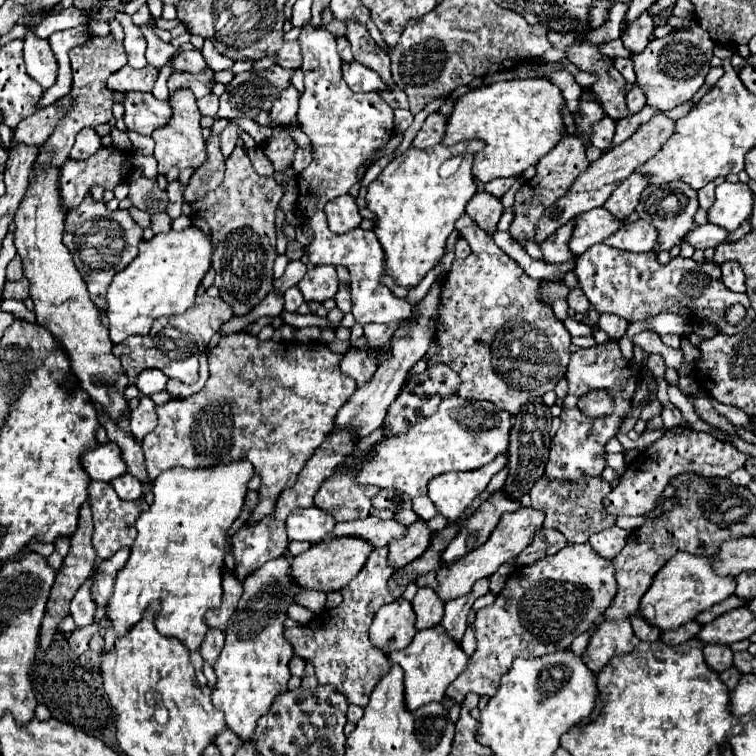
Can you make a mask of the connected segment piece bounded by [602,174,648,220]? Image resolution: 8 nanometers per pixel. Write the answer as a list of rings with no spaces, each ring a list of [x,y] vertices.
[[[630,174],[614,190],[614,194],[602,204],[602,208],[606,208],[616,220],[624,220],[624,218],[628,218],[628,214],[632,214],[636,210],[638,198],[646,186],[648,186],[648,182],[646,182],[646,178],[642,178],[642,174]]]

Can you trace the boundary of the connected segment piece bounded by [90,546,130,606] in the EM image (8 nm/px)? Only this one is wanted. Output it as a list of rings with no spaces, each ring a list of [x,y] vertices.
[[[124,546],[112,558],[102,560],[98,564],[96,576],[94,576],[94,582],[92,582],[92,588],[90,588],[92,590],[92,600],[94,600],[96,606],[106,606],[106,602],[108,602],[108,598],[112,594],[116,574],[126,564],[128,556],[130,556],[130,548]]]

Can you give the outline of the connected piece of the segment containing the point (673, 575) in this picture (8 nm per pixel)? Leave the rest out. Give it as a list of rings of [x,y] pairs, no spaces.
[[[676,554],[654,578],[652,586],[640,600],[640,616],[664,630],[676,630],[682,624],[690,622],[700,614],[702,610],[708,610],[710,606],[730,598],[734,594],[734,578],[720,578],[714,574],[710,566],[710,558],[698,558],[694,554]]]

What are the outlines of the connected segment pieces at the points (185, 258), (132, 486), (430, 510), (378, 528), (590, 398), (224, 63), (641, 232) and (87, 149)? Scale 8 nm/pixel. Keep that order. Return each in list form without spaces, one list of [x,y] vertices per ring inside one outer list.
[[[186,228],[184,232],[174,232],[170,230],[168,234],[158,234],[152,240],[144,240],[140,246],[140,254],[118,274],[114,274],[108,292],[106,292],[106,316],[108,316],[108,330],[110,330],[110,340],[112,344],[120,344],[128,336],[144,336],[152,322],[160,316],[170,316],[170,314],[184,314],[190,306],[194,306],[196,290],[204,278],[204,274],[210,268],[210,258],[212,258],[212,242],[210,236],[206,236],[198,228]]]
[[[122,474],[110,482],[118,498],[122,500],[138,500],[140,498],[140,482],[132,474]]]
[[[428,496],[412,498],[412,510],[414,510],[414,512],[418,514],[418,518],[422,518],[422,520],[430,520],[430,518],[434,518],[434,516],[438,514]]]
[[[368,516],[364,520],[354,520],[354,522],[344,522],[336,524],[332,530],[332,538],[342,538],[342,536],[352,536],[352,538],[362,538],[370,542],[374,548],[386,546],[390,538],[402,538],[402,532],[406,526],[394,522],[394,520],[380,520],[376,516]]]
[[[586,394],[578,400],[578,408],[590,418],[612,414],[612,396],[610,394]]]
[[[204,42],[204,48],[202,48],[202,56],[204,56],[206,64],[208,64],[208,66],[210,66],[214,72],[220,72],[220,70],[228,70],[228,68],[234,64],[234,60],[226,58],[226,56],[222,56],[222,54],[216,54],[216,56],[214,56],[210,42]]]
[[[626,222],[618,228],[618,232],[614,232],[612,236],[608,236],[604,240],[604,244],[618,248],[618,250],[626,250],[626,252],[650,252],[654,248],[656,242],[656,230],[650,226],[650,222]]]
[[[86,128],[86,130],[78,132],[76,144],[72,146],[68,158],[72,158],[72,160],[86,160],[92,154],[96,154],[98,148],[100,148],[100,136],[94,130]]]

